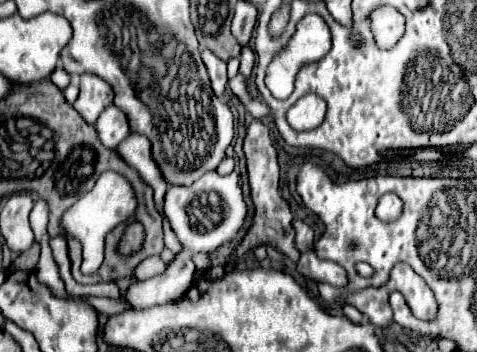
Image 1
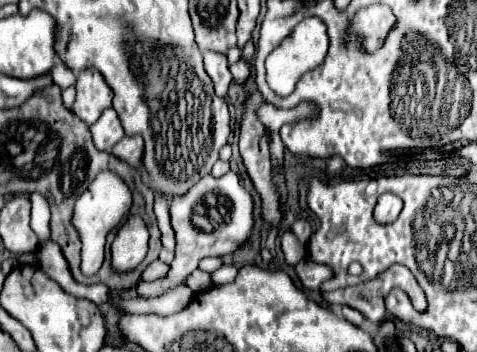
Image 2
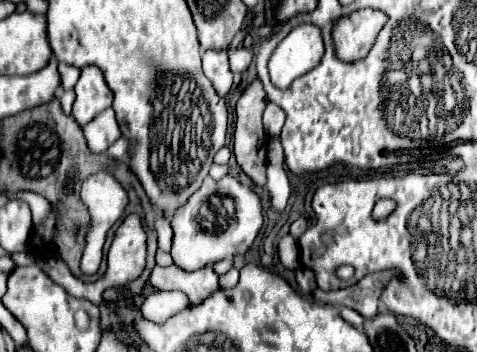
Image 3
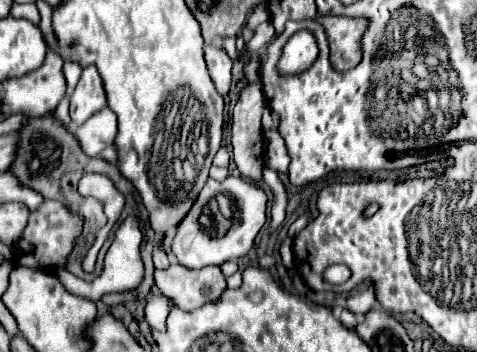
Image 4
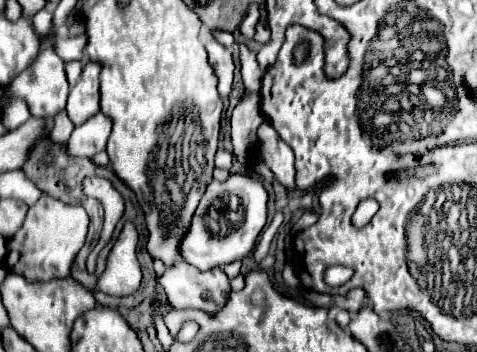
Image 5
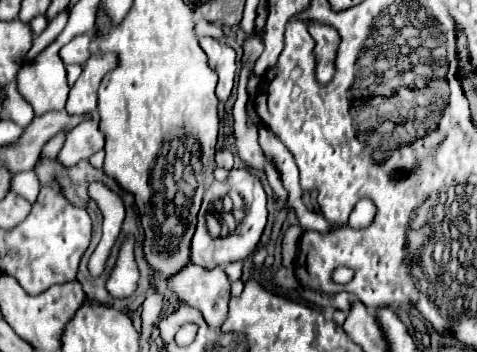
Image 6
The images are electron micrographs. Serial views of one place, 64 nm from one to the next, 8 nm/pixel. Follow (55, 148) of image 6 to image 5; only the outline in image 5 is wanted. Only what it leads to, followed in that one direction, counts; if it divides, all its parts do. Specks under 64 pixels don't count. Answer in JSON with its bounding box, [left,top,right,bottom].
[52,110,74,142]

